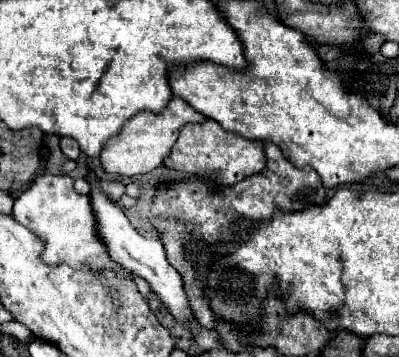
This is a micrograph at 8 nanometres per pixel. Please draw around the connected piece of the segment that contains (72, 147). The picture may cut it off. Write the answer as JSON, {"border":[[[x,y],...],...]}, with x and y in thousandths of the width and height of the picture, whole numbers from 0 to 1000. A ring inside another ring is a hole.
{"border":[[[150,387],[150,415],[155,415],[155,426],[160,426],[175,448],[195,448],[201,415],[195,415],[195,398],[190,398],[190,392],[180,392],[180,387]]]}

